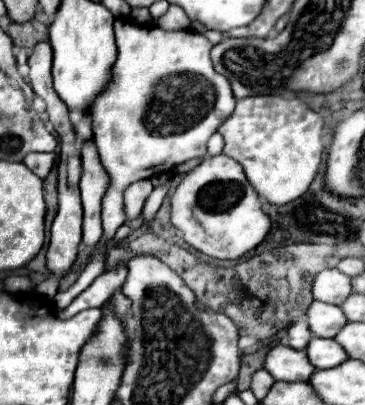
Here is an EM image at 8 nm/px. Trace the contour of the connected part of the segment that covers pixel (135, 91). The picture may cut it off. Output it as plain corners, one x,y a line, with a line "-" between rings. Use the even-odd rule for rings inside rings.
116,20
114,34
118,56
110,70
112,76
104,90
94,98
90,110
94,144
112,180
110,190
102,200
104,236
76,284
54,296
52,304
56,310
60,310
60,306
66,308
102,274
106,242
114,236
116,228
126,222
124,190
136,180
152,178
154,172
162,174
186,160
204,158
208,138
236,106
228,80
212,68
212,44
204,36
192,30
168,32
158,26
134,26
128,20
-
170,74
186,74
186,80
180,90
166,90
166,104
162,108
162,80

